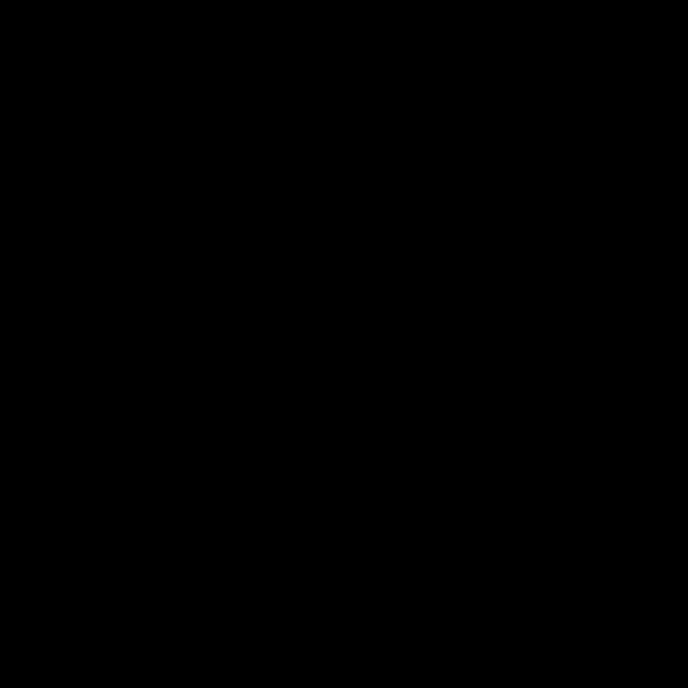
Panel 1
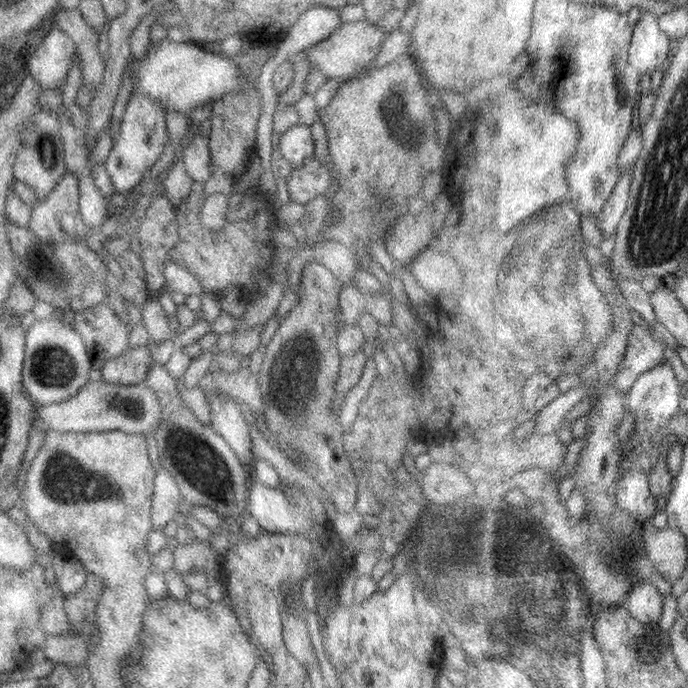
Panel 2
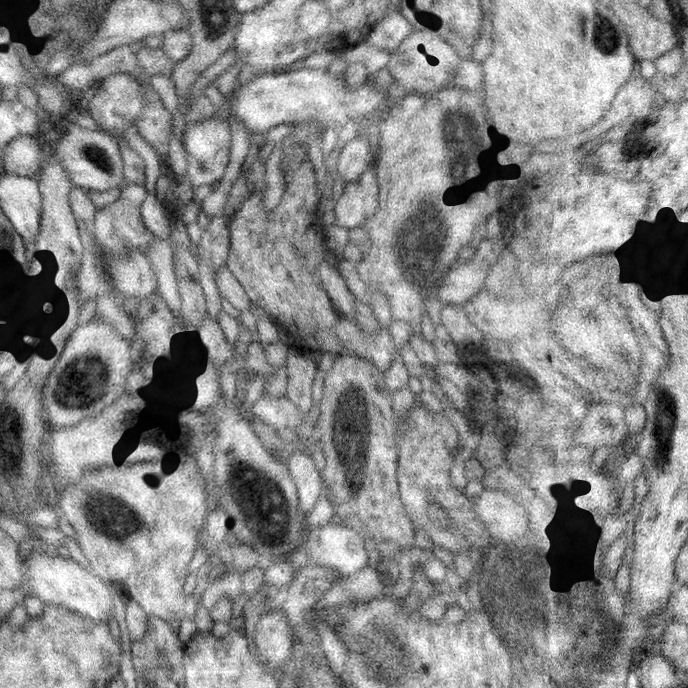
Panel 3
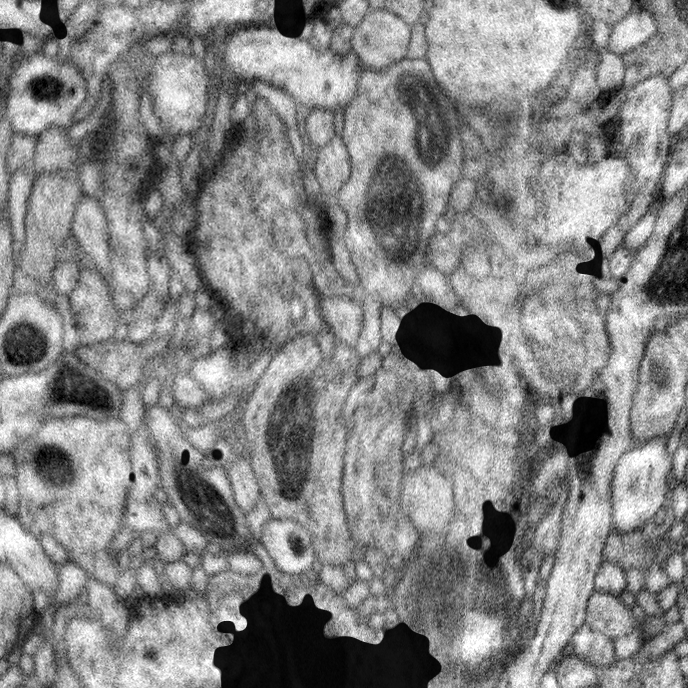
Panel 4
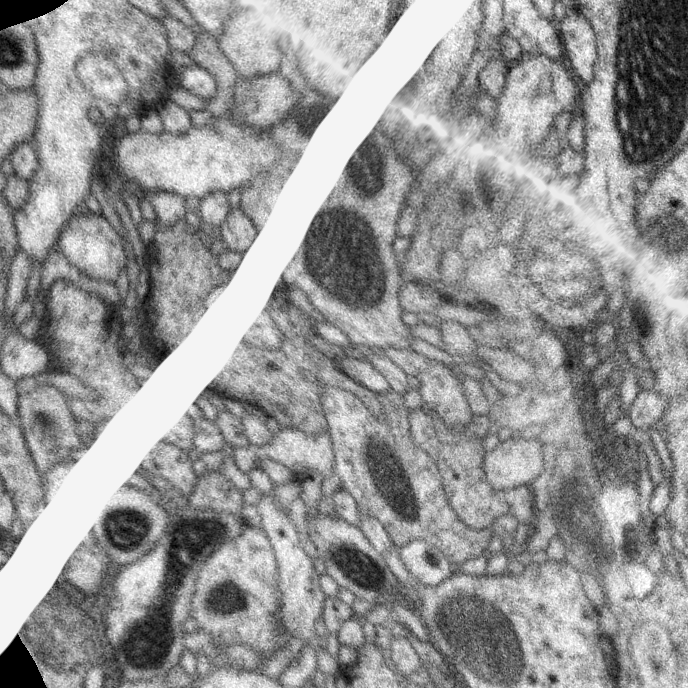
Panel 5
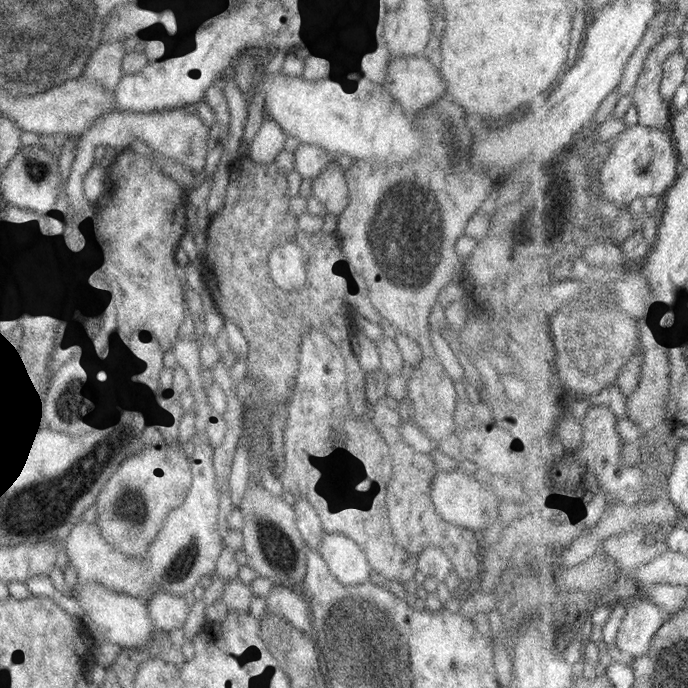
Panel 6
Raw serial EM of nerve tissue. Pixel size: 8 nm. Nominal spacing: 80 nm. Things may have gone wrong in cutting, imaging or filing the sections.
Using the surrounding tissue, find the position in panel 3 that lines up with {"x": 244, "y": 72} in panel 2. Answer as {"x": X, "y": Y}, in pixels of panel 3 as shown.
{"x": 321, "y": 86}

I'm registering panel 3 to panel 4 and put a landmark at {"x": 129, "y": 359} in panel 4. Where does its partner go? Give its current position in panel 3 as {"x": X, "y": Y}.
{"x": 201, "y": 382}

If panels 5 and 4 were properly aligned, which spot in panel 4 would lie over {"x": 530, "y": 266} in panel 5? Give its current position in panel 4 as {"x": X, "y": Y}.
{"x": 532, "y": 314}

